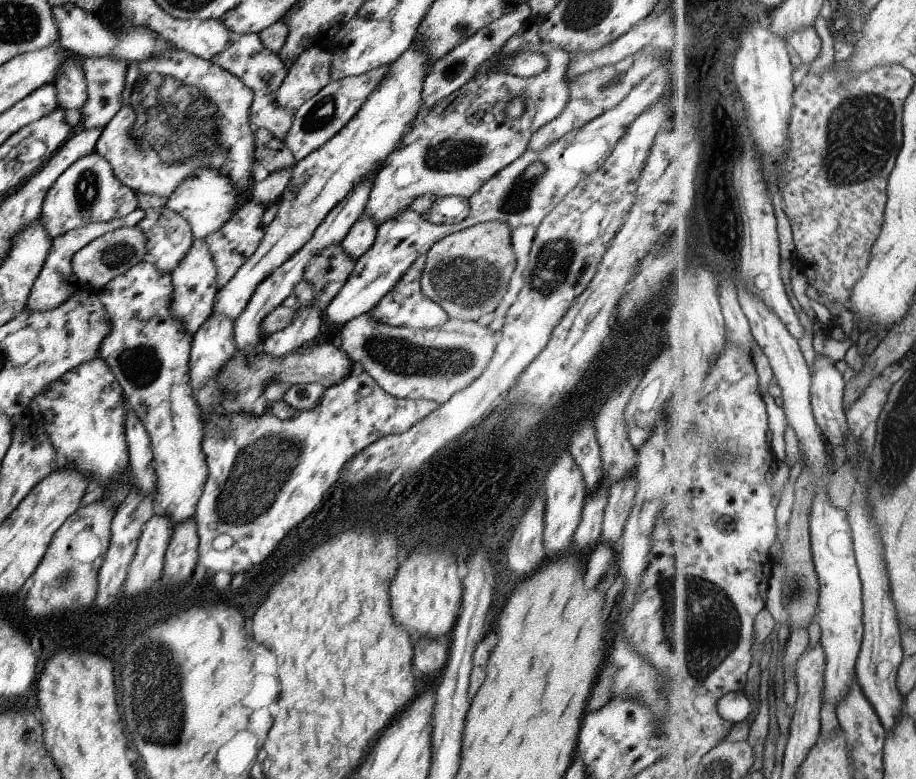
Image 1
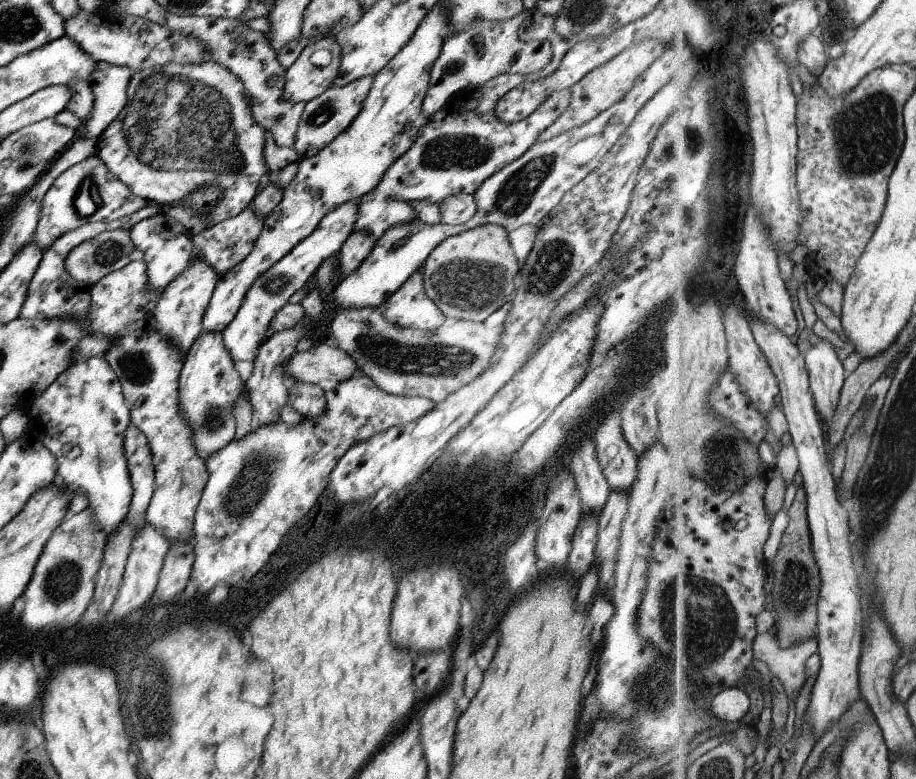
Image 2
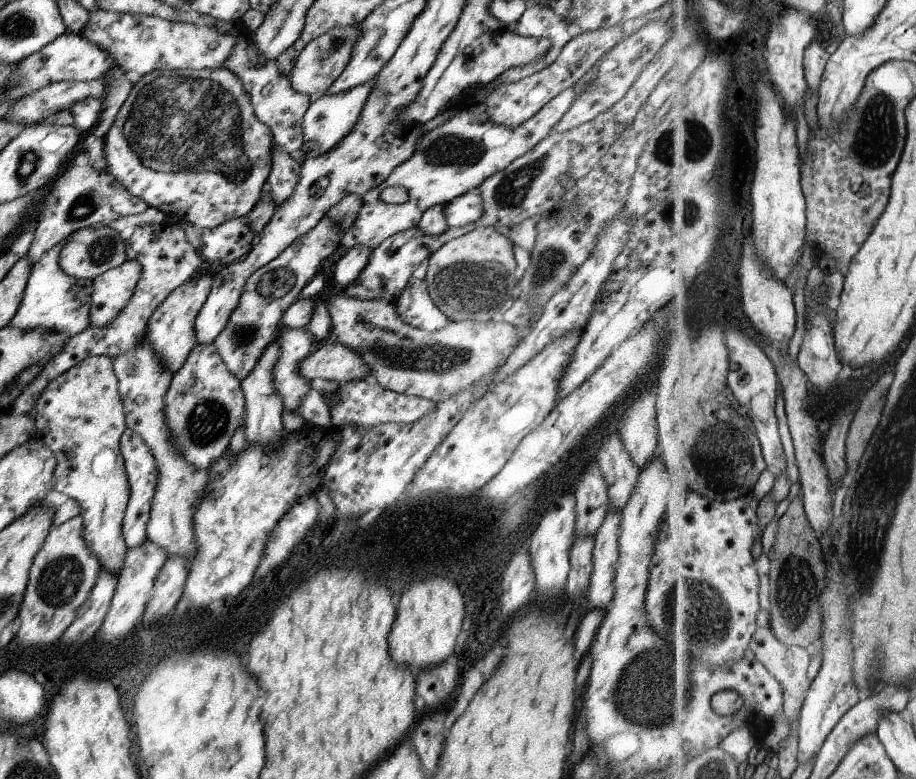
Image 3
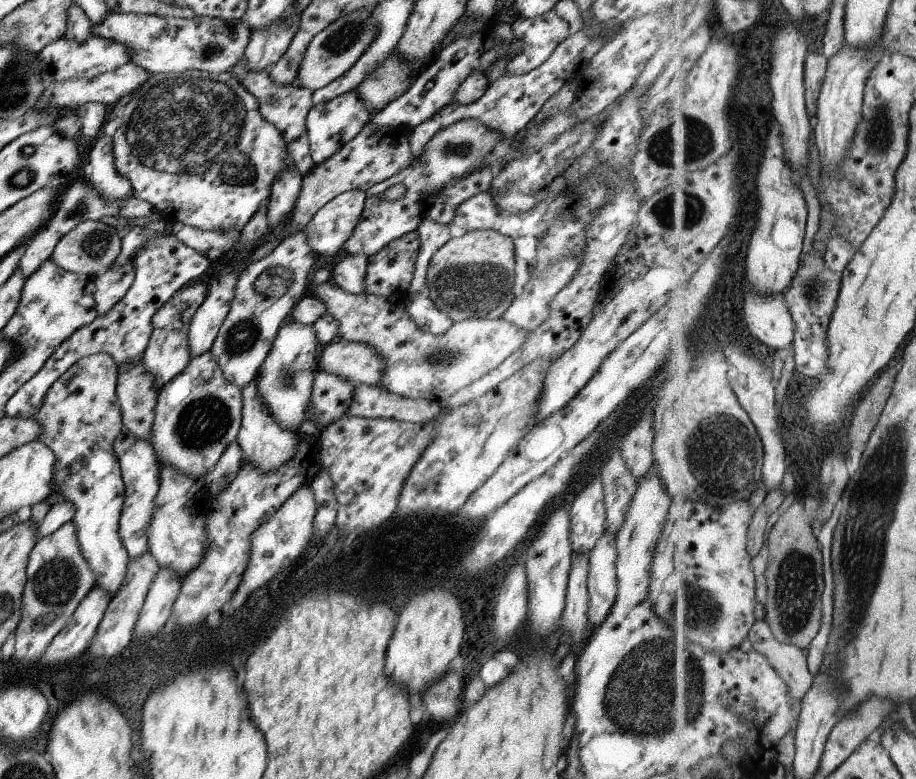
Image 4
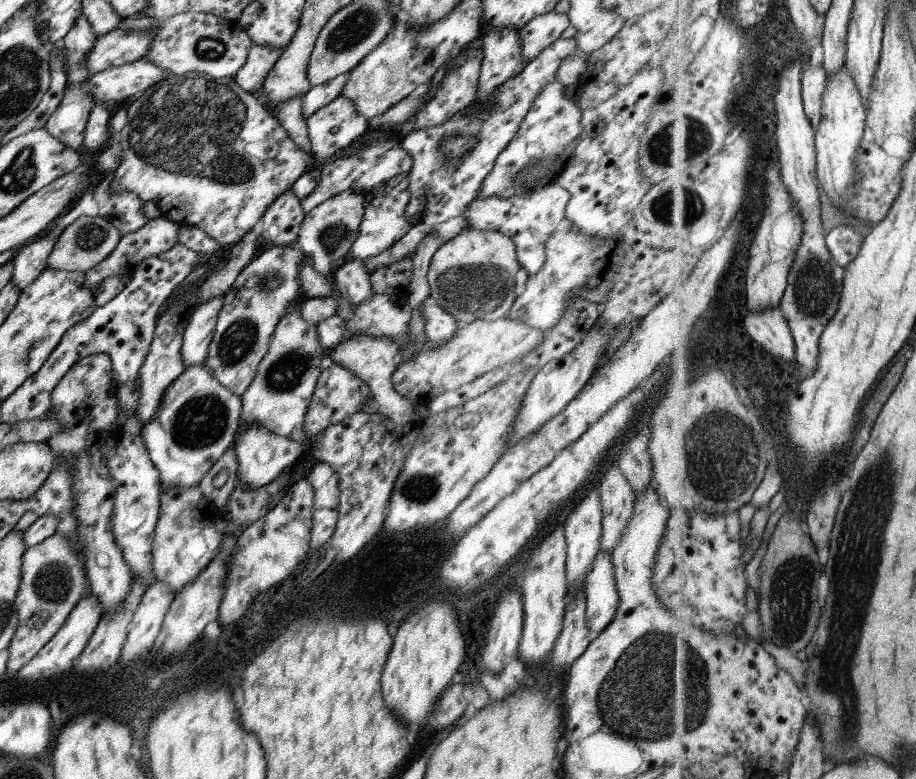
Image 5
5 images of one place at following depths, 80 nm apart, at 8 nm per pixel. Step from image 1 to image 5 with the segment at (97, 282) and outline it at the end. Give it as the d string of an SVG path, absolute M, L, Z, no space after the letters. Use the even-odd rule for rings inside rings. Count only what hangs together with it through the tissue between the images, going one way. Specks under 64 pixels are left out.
M101 213L93 217L81 215L56 238L46 265L51 269L85 273L110 256L119 240L119 232L101 216Z

